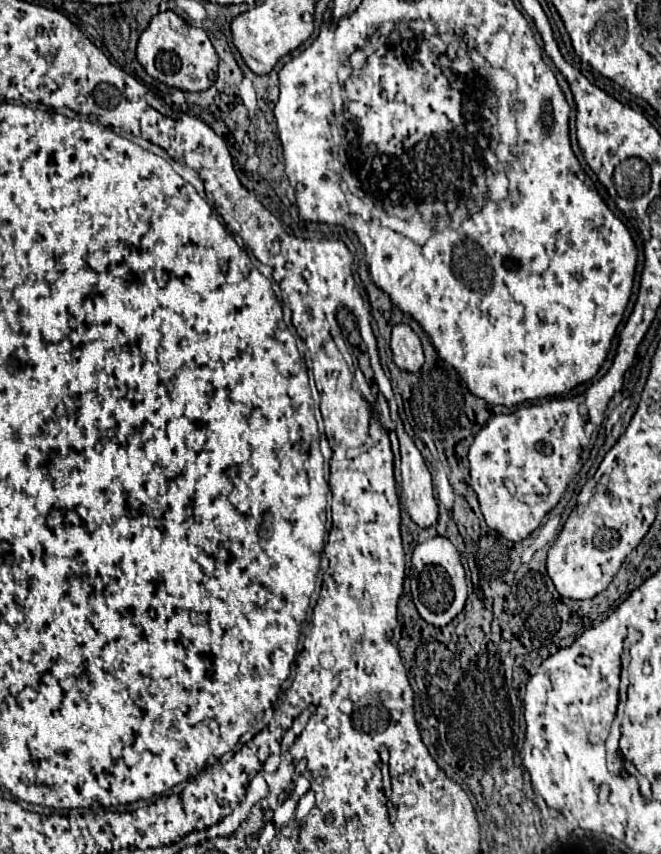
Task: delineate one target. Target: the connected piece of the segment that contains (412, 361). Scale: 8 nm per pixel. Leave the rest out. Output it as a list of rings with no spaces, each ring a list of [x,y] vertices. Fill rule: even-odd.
[[[394,325],[392,329],[392,339],[390,339],[390,347],[394,353],[394,363],[402,369],[402,371],[418,371],[424,363],[424,351],[422,351],[422,343],[420,337],[414,333],[414,329],[410,325]]]

